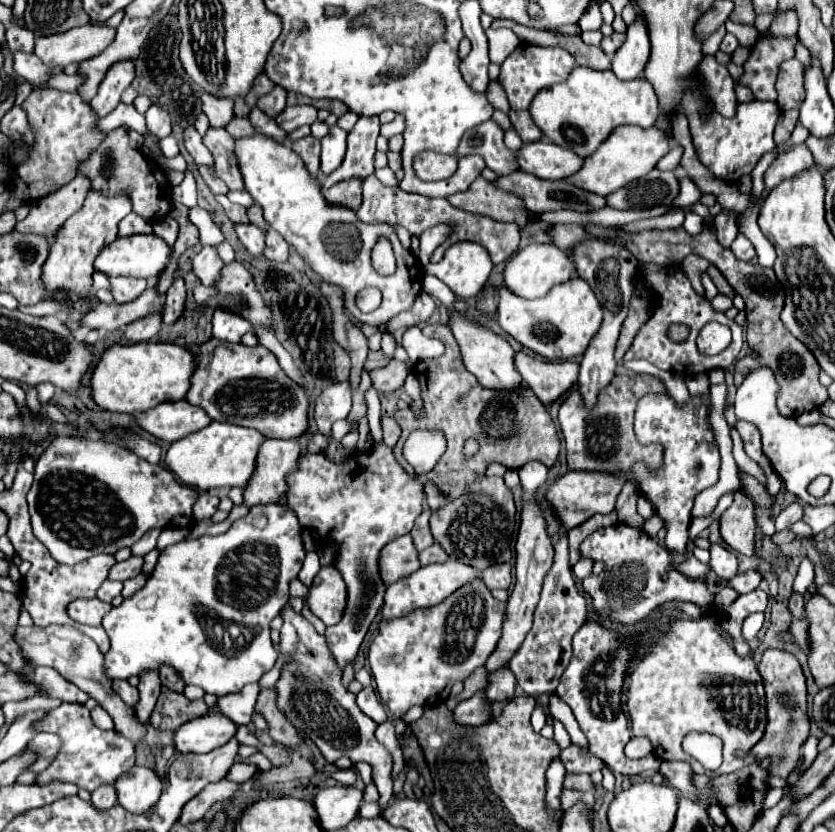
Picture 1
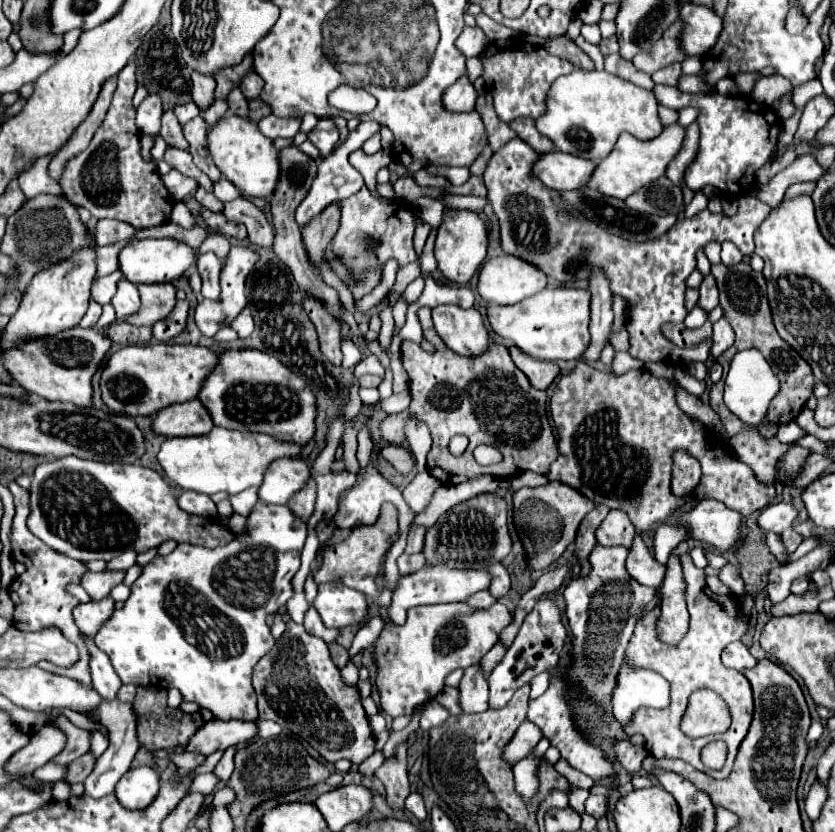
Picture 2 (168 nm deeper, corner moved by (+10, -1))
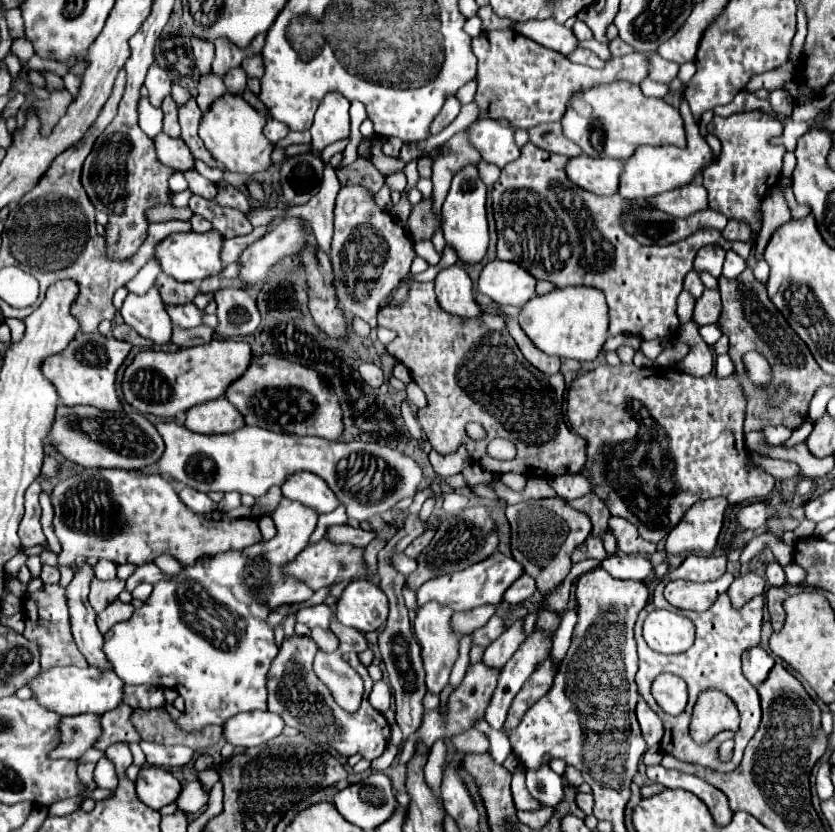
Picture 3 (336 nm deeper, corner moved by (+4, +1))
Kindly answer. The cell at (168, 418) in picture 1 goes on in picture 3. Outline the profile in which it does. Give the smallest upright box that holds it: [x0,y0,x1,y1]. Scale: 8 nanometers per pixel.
[186,398,244,434]

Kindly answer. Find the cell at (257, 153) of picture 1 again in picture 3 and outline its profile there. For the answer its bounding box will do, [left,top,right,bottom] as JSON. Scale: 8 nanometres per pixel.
[198,92,272,174]

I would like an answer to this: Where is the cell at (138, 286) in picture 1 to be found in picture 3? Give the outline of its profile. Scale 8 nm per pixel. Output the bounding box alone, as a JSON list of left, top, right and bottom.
[120,286,172,344]

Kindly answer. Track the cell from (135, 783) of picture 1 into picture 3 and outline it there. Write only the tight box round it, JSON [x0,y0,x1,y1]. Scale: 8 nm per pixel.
[136,766,182,810]

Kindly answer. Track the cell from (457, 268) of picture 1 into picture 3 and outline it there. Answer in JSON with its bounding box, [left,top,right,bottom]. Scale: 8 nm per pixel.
[442,164,488,264]

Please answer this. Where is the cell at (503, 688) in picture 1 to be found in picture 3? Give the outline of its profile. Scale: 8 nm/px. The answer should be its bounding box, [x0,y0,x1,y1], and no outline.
[572,536,606,562]

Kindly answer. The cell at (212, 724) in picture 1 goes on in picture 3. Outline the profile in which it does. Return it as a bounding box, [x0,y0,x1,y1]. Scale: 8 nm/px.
[224,712,284,748]

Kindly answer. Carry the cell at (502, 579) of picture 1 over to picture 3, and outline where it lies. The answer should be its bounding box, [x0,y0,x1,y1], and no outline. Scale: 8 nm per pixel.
[506,576,536,604]

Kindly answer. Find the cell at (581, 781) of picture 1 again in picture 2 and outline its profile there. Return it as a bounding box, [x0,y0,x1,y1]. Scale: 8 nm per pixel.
[568,786,590,814]

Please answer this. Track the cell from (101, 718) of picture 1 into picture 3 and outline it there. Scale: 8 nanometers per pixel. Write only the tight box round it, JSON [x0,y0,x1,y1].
[94,756,118,790]

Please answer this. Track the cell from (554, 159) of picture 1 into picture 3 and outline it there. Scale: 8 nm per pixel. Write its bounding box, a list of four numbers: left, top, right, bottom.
[566,154,624,196]

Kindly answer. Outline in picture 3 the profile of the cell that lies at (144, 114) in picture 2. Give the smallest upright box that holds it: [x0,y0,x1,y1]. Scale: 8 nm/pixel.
[144,62,172,106]

